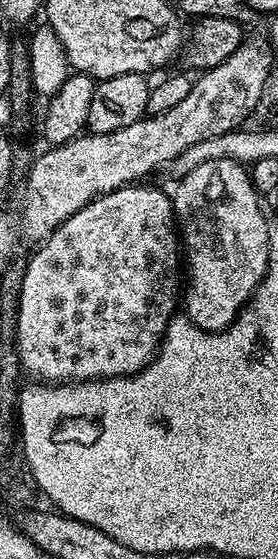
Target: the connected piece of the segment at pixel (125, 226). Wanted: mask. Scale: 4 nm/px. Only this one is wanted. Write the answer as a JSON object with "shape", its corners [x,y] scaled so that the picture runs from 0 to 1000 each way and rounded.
{"shape":[[[460,331],[363,349],[320,367],[306,367],[263,388],[248,388],[122,444],[126,458],[97,463],[90,496],[68,526],[68,558],[61,560],[58,626],[68,628],[79,662],[115,671],[112,678],[173,689],[263,685],[306,678],[403,678],[439,671],[489,671],[514,657],[536,655],[586,612],[586,599],[615,578],[629,556],[629,526],[651,521],[651,428],[637,419],[629,365],[619,351],[558,335],[529,331]]]}

